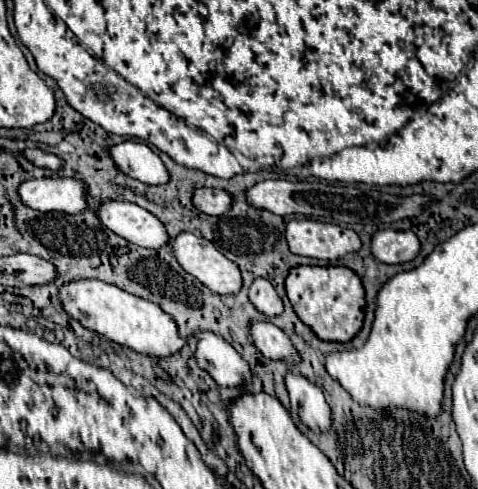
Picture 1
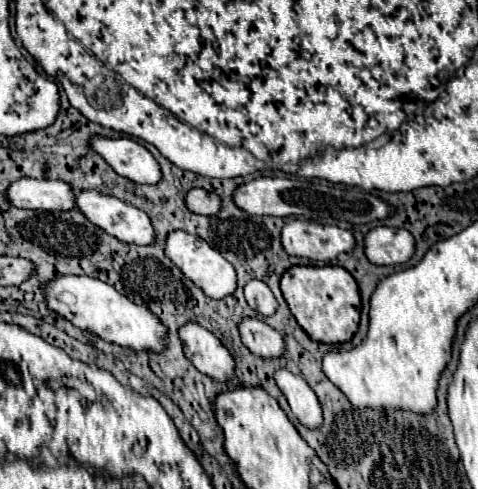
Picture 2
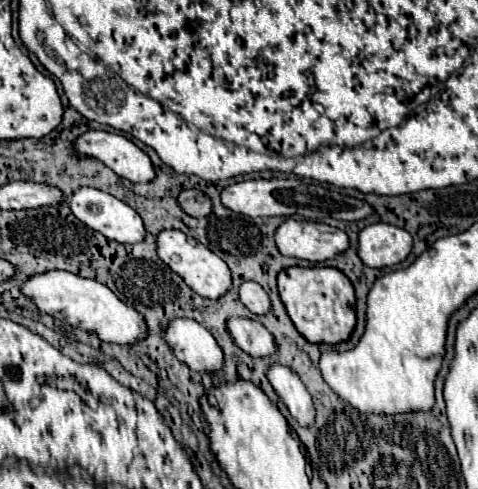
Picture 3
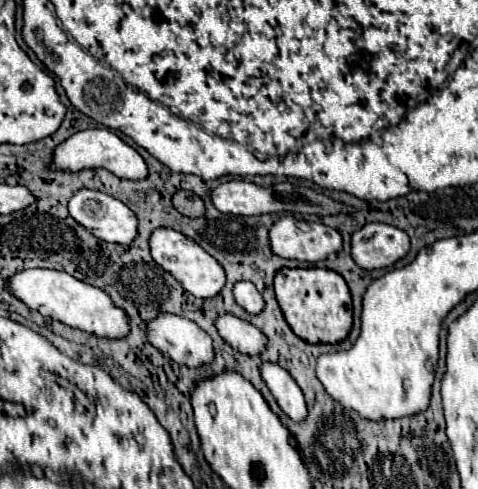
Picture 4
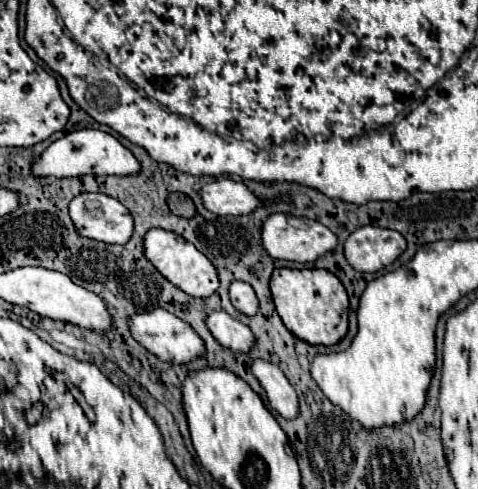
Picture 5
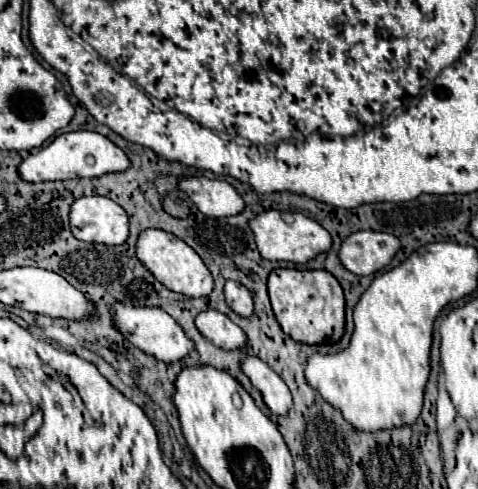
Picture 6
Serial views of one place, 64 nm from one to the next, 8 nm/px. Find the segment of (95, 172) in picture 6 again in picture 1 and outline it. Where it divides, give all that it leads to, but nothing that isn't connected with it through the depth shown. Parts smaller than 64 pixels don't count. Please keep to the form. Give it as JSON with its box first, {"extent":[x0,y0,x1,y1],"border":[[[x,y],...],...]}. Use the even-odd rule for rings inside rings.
{"extent":[108,140,168,184],"border":[[[126,140],[114,146],[108,146],[108,154],[118,166],[120,172],[132,176],[144,184],[166,184],[168,172],[158,158],[146,144],[136,140]]]}

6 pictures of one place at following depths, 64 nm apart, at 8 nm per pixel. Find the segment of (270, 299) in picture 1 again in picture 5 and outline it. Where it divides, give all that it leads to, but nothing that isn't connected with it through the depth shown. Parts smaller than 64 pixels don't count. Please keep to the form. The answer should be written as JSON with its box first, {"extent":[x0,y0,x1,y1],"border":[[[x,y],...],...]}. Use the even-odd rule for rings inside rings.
{"extent":[230,282,258,316],"border":[[[232,282],[230,284],[230,300],[236,310],[240,310],[246,316],[254,316],[258,310],[258,298],[250,284],[246,282]]]}

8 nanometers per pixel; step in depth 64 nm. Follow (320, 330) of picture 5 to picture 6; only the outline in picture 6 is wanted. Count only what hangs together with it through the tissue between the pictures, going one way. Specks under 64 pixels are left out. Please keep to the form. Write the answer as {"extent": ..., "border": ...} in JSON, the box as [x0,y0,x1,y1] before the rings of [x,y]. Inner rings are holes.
{"extent":[268,268,344,344],"border":[[[276,268],[268,276],[268,294],[282,332],[296,342],[334,344],[340,340],[344,332],[344,294],[330,272]]]}

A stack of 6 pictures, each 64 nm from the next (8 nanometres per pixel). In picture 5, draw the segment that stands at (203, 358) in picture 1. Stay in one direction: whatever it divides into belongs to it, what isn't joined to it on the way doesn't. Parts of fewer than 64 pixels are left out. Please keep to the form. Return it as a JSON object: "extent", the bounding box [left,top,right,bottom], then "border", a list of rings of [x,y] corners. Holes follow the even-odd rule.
{"extent":[130,308,204,364],"border":[[[154,308],[152,312],[132,314],[130,316],[130,334],[138,344],[142,344],[148,352],[152,352],[154,356],[158,356],[164,362],[188,364],[192,358],[204,354],[204,342],[196,336],[196,332],[186,322],[182,322],[180,318],[176,318],[174,314],[170,314],[162,308]]]}

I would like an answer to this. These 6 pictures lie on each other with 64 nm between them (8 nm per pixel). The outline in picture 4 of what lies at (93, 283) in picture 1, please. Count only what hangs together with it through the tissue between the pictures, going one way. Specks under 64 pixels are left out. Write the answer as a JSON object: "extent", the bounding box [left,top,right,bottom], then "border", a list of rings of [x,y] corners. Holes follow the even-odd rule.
{"extent":[4,268,128,338],"border":[[[32,268],[24,272],[16,272],[8,280],[4,280],[4,288],[24,302],[30,310],[40,312],[46,318],[64,322],[72,328],[96,334],[100,338],[122,338],[128,334],[128,316],[124,310],[116,308],[106,292],[100,288],[94,288],[86,282],[78,282],[66,272],[58,270],[46,270],[46,268]]]}

